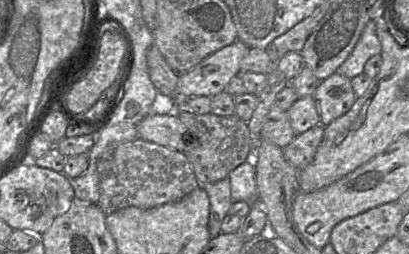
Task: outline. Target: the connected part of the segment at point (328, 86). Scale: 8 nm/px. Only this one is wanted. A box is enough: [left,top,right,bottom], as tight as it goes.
[313,72,357,126]

